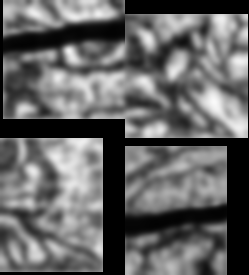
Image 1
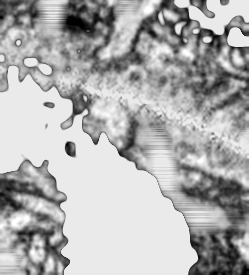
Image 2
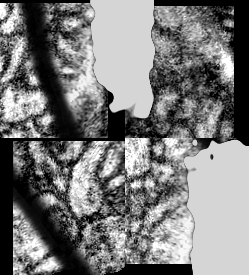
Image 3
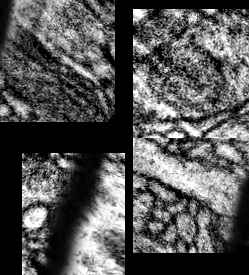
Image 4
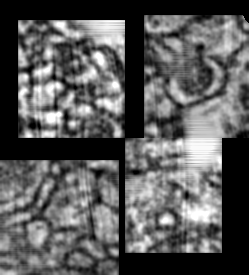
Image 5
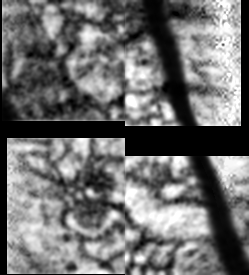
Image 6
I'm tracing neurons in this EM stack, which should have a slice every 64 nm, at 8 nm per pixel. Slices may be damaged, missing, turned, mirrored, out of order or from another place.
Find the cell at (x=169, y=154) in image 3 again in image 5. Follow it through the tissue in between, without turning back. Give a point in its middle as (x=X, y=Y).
(x=44, y=96)

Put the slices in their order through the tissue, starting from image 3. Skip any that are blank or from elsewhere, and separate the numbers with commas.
3, 1, 5, 4, 6, 2

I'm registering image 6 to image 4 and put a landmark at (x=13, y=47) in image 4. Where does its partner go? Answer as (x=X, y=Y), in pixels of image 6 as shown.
(x=26, y=87)

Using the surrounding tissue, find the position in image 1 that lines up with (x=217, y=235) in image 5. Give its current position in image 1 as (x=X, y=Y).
(x=28, y=66)

